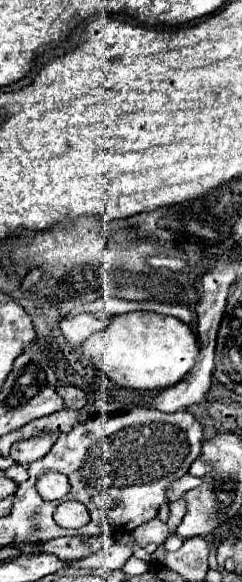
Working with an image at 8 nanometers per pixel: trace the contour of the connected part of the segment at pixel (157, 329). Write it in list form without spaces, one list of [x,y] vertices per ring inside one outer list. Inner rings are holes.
[[[129,312],[113,316],[105,330],[89,336],[81,344],[81,350],[115,384],[133,390],[161,390],[181,382],[193,368],[199,354],[199,342],[193,330],[173,316]]]

